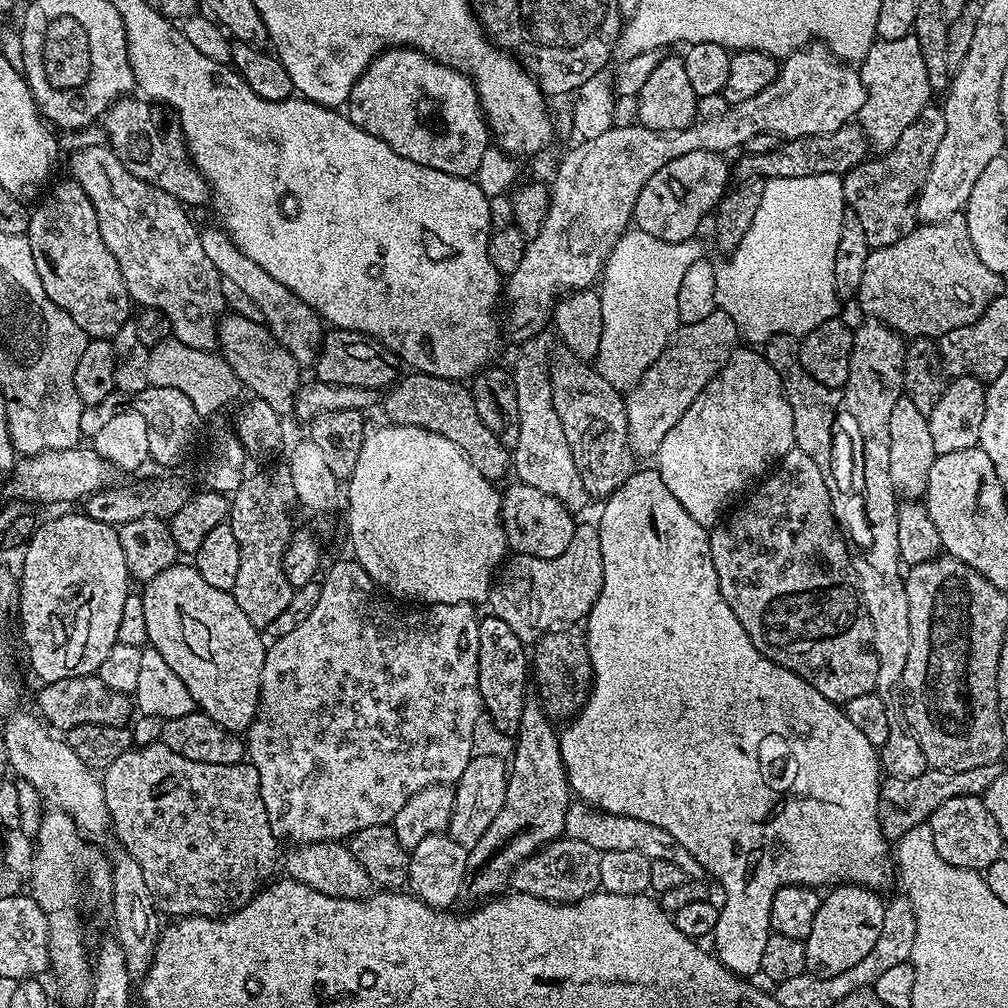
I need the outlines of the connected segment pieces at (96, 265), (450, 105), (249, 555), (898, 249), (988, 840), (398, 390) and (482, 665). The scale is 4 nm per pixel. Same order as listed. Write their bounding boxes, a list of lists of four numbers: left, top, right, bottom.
[[26,180,130,340],[346,48,490,177],[226,472,296,630],[858,216,998,338],[927,796,1006,870],[383,371,510,482],[478,614,530,733]]

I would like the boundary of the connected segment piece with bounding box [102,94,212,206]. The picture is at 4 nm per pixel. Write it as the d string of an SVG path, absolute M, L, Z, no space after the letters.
M129 94L116 101L102 120L102 125L108 131L107 143L122 166L126 166L134 178L142 178L142 182L150 182L158 186L158 190L166 190L166 194L173 196L179 204L193 206L209 203L212 188L188 155L188 141L184 138L179 119L172 118L169 124L164 124L165 109L159 103L148 98L135 100L134 97Z

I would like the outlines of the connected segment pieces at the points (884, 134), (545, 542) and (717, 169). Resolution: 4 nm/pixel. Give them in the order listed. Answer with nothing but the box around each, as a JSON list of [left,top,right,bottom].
[[858,34,933,154],[500,482,578,560],[635,152,730,242]]

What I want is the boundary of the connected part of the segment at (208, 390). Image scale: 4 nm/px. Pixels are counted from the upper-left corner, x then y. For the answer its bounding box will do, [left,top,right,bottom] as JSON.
[148,338,242,418]

